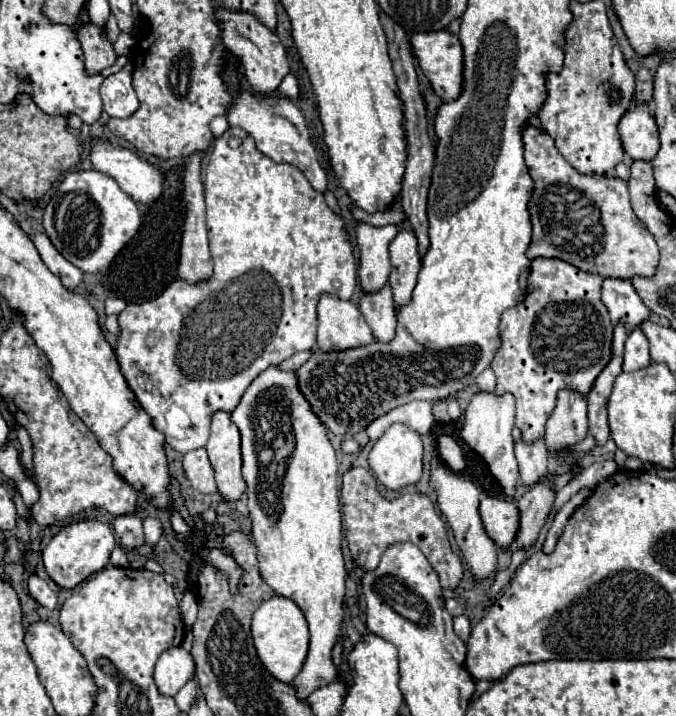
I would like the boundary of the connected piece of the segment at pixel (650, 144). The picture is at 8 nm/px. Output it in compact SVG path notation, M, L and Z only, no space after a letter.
M636 104L632 110L628 110L620 120L618 132L622 148L632 160L650 162L656 156L660 148L660 138L648 104Z

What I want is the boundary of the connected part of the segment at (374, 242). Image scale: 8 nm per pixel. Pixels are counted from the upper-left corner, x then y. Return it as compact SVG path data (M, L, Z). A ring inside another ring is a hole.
M358 224L356 242L360 248L360 288L364 294L372 294L384 288L390 276L388 244L396 238L396 226L374 228L368 224Z

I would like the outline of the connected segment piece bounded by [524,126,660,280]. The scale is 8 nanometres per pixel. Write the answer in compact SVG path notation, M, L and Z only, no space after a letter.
M528 126L524 130L524 156L526 164L530 168L530 176L534 178L534 194L530 200L530 214L532 214L532 244L528 248L528 258L534 260L538 256L544 258L560 258L576 268L600 274L602 278L620 278L620 280L632 280L636 276L650 278L656 274L658 268L658 246L646 224L636 218L630 206L628 196L628 184L616 176L584 176L578 174L558 152L554 140L548 134L542 134L534 126Z

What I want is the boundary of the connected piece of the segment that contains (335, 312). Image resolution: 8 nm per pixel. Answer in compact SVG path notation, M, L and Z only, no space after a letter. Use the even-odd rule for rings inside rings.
M324 294L318 302L318 348L338 352L372 344L374 336L350 300Z

